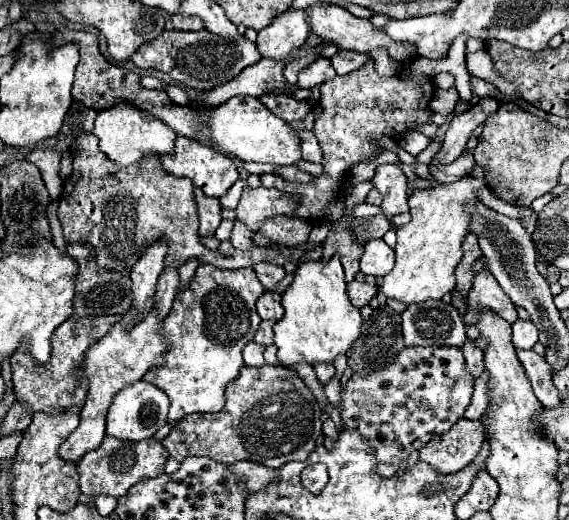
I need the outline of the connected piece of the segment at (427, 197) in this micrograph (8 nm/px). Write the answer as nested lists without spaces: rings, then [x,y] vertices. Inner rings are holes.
[[[473,166],[471,174],[453,182],[453,184],[439,184],[433,188],[425,188],[425,190],[415,190],[409,198],[409,212],[411,212],[411,222],[397,228],[397,246],[395,246],[395,268],[381,280],[379,290],[395,300],[401,300],[405,304],[413,304],[413,302],[423,302],[427,298],[433,300],[441,300],[443,294],[453,292],[455,290],[455,266],[461,262],[463,250],[463,238],[469,234],[471,230],[471,214],[465,210],[467,204],[471,202],[479,202],[477,192],[485,186],[485,168],[481,166]]]

